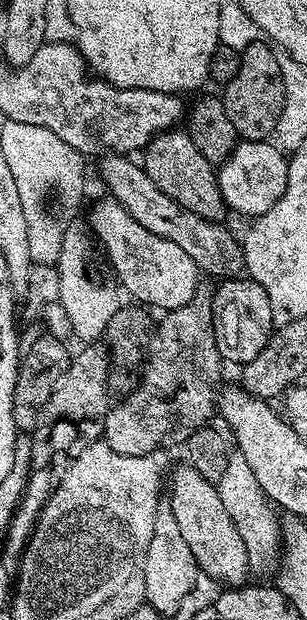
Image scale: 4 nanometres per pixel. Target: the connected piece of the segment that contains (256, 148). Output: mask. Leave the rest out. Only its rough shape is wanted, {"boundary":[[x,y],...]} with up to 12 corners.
{"boundary":[[237,142],[217,168],[225,206],[255,219],[286,189],[273,142]]}

